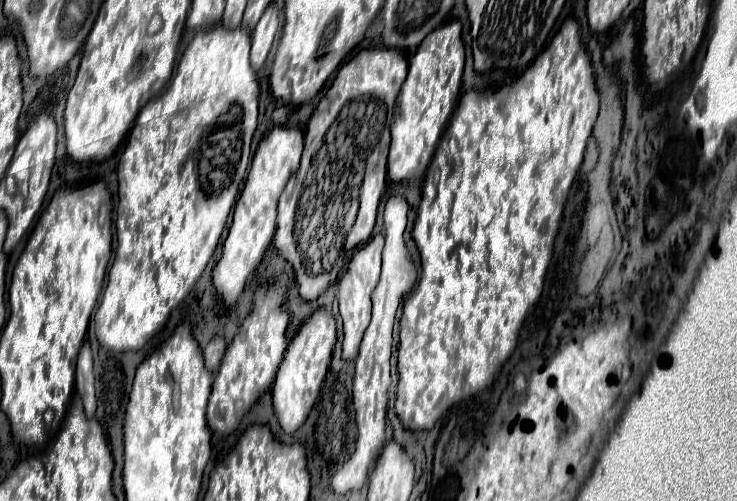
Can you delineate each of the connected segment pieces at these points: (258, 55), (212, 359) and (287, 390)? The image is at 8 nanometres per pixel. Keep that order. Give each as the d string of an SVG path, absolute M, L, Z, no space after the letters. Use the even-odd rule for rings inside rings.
M271 3L265 13L261 15L257 27L253 29L253 35L251 35L251 67L255 71L261 69L261 65L265 63L267 55L269 55L269 49L273 45L273 39L275 39L275 31L279 27L279 21L277 21L277 5Z
M213 337L213 339L209 341L209 345L203 349L205 365L207 365L207 369L209 369L209 371L213 371L213 373L217 371L219 361L221 361L221 357L223 357L225 349L227 349L227 341L225 341L223 337Z
M317 309L297 331L293 341L289 343L283 363L277 371L275 383L273 383L273 407L275 415L279 419L279 425L283 427L285 433L297 431L303 421L307 419L309 411L313 409L321 383L327 375L329 363L331 363L331 353L335 347L335 319L329 315L325 309Z

